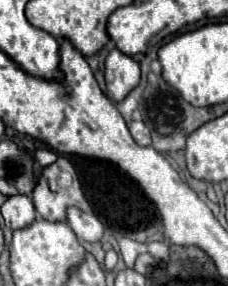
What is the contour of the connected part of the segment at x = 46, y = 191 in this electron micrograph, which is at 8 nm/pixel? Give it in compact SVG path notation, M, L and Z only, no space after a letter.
M59 156L57 162L43 168L37 178L37 188L33 188L33 204L45 220L65 220L67 206L77 206L81 210L89 208L79 176L69 158Z

